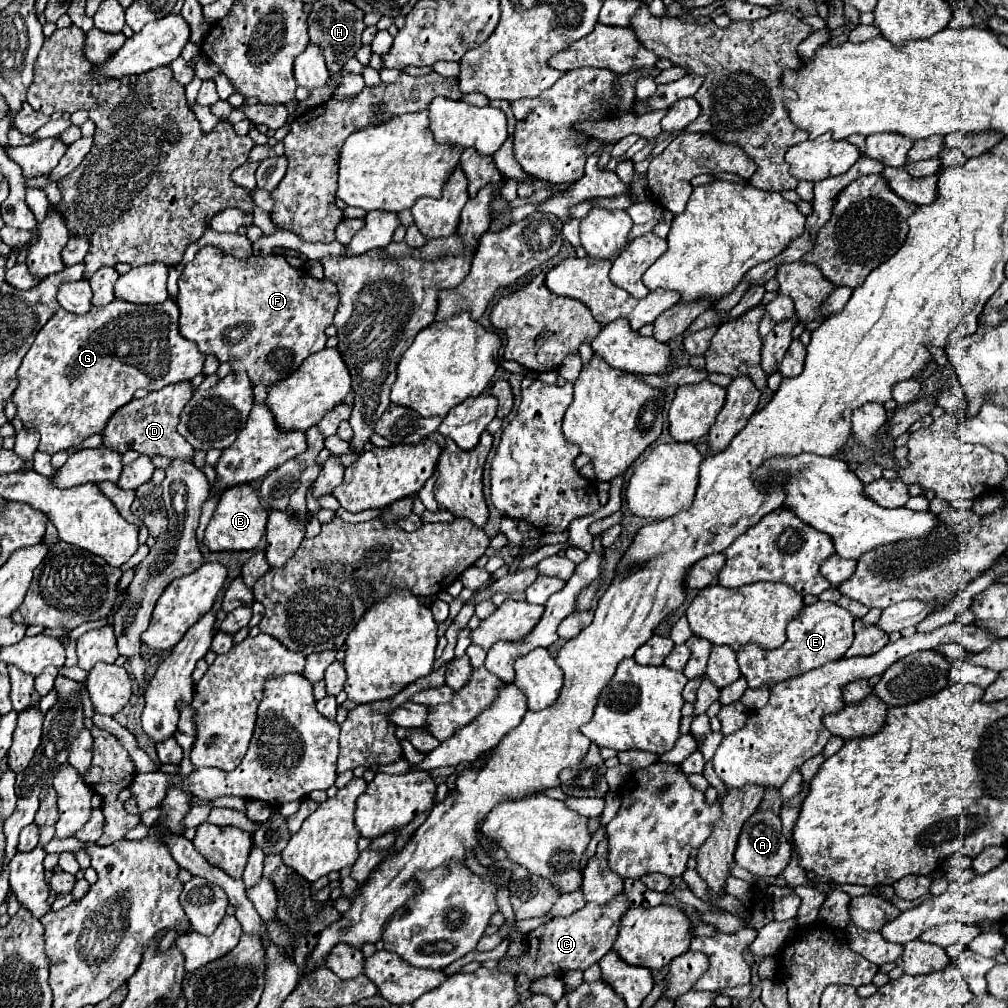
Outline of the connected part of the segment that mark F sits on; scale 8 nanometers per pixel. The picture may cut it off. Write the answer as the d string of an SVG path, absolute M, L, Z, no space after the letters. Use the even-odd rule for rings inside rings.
M202 247L194 261L186 263L182 277L178 279L176 303L180 309L178 329L182 337L194 341L204 355L214 355L220 363L228 361L232 371L246 371L252 385L270 385L298 369L310 353L324 349L328 339L324 329L332 325L338 293L336 285L332 285L328 279L318 281L306 271L300 273L298 269L290 267L284 255L252 255L248 259L236 259L218 247Z

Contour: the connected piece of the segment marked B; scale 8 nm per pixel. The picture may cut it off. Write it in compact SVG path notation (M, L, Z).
M238 485L228 489L228 493L224 493L218 501L218 507L206 527L204 533L204 545L210 551L244 551L244 549L254 549L266 529L266 519L268 513L266 509L260 505L256 491L252 489L252 485Z

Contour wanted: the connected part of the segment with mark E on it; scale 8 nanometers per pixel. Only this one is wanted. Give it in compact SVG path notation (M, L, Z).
M818 601L814 605L804 605L802 611L788 623L786 627L788 639L782 647L768 651L758 645L744 645L742 649L736 651L740 673L748 681L750 689L760 689L766 685L768 691L772 691L776 683L822 667L824 663L842 659L854 641L852 623L854 617L846 609L840 609L836 603Z

